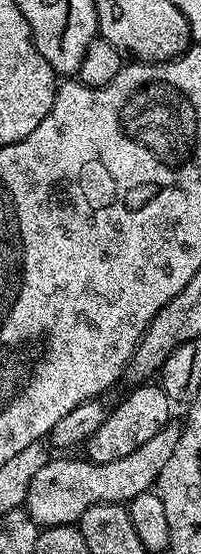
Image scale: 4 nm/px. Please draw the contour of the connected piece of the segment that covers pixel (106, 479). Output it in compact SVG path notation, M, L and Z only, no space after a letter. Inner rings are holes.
M170 421L161 431L154 433L146 445L134 449L126 457L118 461L93 463L87 457L81 459L49 458L42 470L30 481L30 489L26 493L24 507L28 516L36 522L37 528L57 527L58 525L79 524L82 513L90 509L90 505L99 503L131 503L134 497L152 491L156 486L158 473L166 466L166 461L174 457L174 448L178 446L181 424Z

